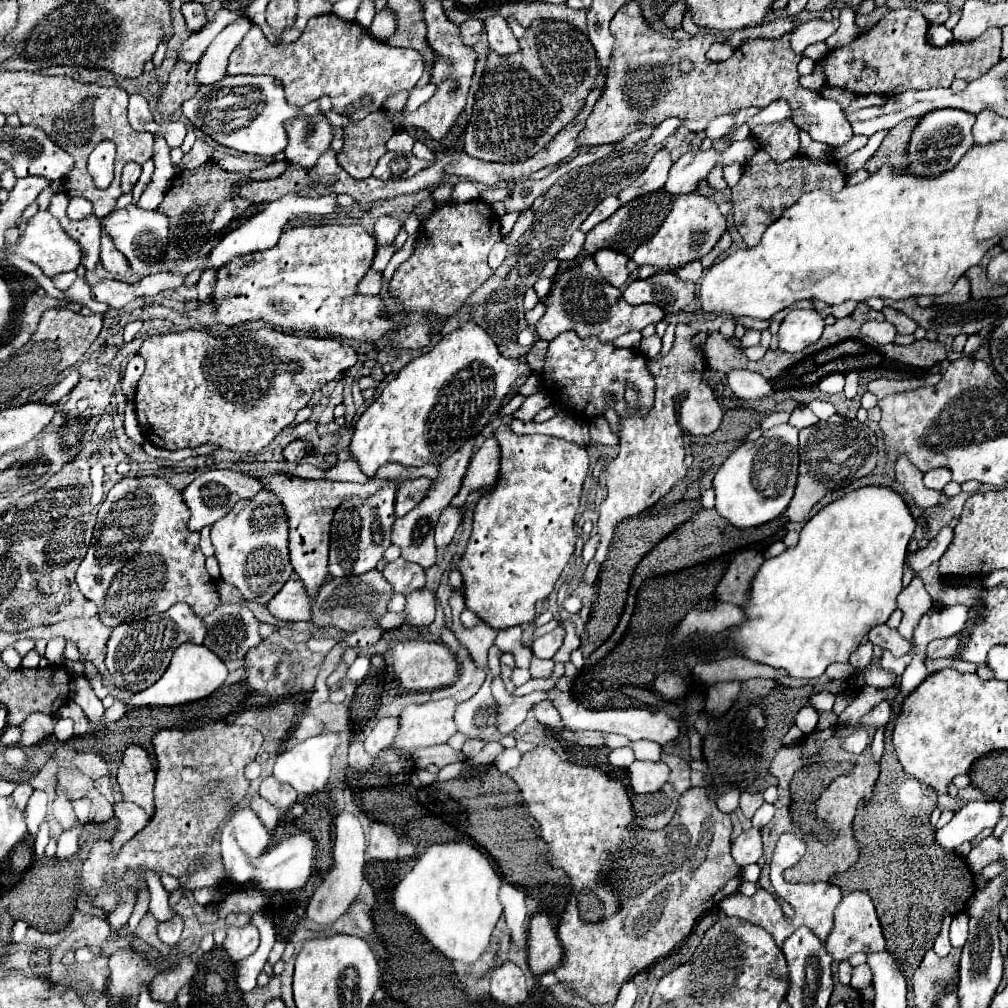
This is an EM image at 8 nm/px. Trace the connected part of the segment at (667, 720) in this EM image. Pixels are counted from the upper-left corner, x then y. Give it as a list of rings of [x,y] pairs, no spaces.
[[[550,690],[550,702],[554,708],[562,714],[562,720],[566,726],[574,726],[574,730],[602,730],[602,732],[614,732],[614,734],[624,734],[630,740],[652,740],[660,746],[672,742],[678,738],[680,728],[678,722],[672,720],[666,712],[648,712],[644,708],[628,708],[628,710],[586,710],[580,706],[570,694],[562,694],[558,690]]]

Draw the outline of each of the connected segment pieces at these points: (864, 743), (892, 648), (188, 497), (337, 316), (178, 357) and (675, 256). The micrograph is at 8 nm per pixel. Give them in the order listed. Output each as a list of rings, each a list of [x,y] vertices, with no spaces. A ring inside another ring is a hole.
[[[858,726],[850,736],[844,738],[842,742],[842,750],[850,752],[850,754],[862,754],[868,748],[868,728],[866,726]]]
[[[880,624],[880,626],[874,626],[870,632],[868,632],[868,640],[874,644],[874,646],[880,646],[882,650],[888,650],[892,656],[900,658],[904,654],[910,652],[912,648],[912,642],[902,638],[898,630],[892,630],[888,628],[886,624]]]
[[[208,470],[200,474],[188,488],[182,490],[184,502],[192,510],[192,518],[188,522],[190,530],[202,530],[204,526],[212,526],[220,518],[224,518],[238,500],[252,498],[260,492],[262,484],[256,478],[250,478],[244,472],[232,472],[232,470]]]
[[[360,224],[288,228],[282,232],[278,246],[264,250],[262,254],[246,254],[246,258],[236,258],[230,262],[230,266],[218,270],[218,282],[214,288],[216,320],[224,326],[236,326],[248,320],[266,320],[274,326],[310,332],[316,336],[344,336],[374,342],[398,326],[394,318],[382,316],[384,304],[380,296],[356,296],[356,286],[370,270],[374,254],[374,236]]]
[[[260,328],[260,330],[246,330],[246,332],[238,332],[238,334],[230,334],[230,336],[212,336],[208,332],[198,332],[198,330],[184,330],[184,332],[168,332],[168,334],[156,334],[156,336],[148,336],[142,344],[142,348],[138,350],[138,354],[144,358],[146,362],[146,370],[142,374],[142,378],[138,380],[138,388],[136,388],[136,416],[138,416],[138,424],[142,428],[142,434],[146,436],[148,442],[152,442],[154,446],[166,448],[166,450],[180,450],[180,448],[198,448],[202,444],[216,444],[218,448],[224,450],[232,450],[232,452],[260,452],[264,446],[268,446],[276,434],[286,428],[294,418],[296,412],[300,408],[304,408],[308,404],[308,400],[312,398],[312,394],[316,390],[320,390],[324,384],[328,384],[330,380],[334,380],[338,374],[346,372],[348,368],[352,368],[356,364],[356,352],[352,346],[346,346],[334,338],[316,338],[316,336],[292,336],[292,334],[284,334],[278,332],[274,328]],[[296,360],[300,364],[304,364],[304,368],[300,372],[288,372],[288,362]]]
[[[700,194],[676,196],[672,202],[672,208],[670,208],[666,220],[662,222],[662,226],[658,228],[658,232],[648,242],[644,242],[636,248],[636,252],[632,254],[632,260],[638,266],[644,266],[644,264],[654,264],[660,268],[682,266],[684,262],[706,256],[726,230],[728,230],[726,218],[718,212],[718,206],[714,204],[712,198],[706,198]]]

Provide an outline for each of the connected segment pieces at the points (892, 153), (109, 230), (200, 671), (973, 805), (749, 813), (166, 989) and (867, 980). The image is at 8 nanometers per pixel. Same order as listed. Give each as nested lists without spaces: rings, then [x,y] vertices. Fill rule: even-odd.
[[[908,118],[908,122],[902,122],[902,124],[894,126],[888,132],[888,136],[880,144],[880,148],[864,164],[864,168],[868,170],[868,174],[874,174],[884,164],[890,164],[896,172],[904,170],[904,164],[906,164],[906,142],[910,140],[910,130],[912,130],[914,122],[918,122],[918,118]]]
[[[130,204],[128,208],[114,210],[108,216],[100,218],[100,226],[104,232],[114,240],[116,248],[128,258],[134,272],[144,272],[158,264],[162,260],[162,254],[166,252],[166,236],[168,236],[168,218],[164,214],[148,212],[138,208],[136,204]]]
[[[188,642],[188,644],[182,644],[174,652],[168,670],[164,672],[164,676],[158,682],[154,682],[146,692],[138,692],[122,702],[128,710],[154,708],[154,706],[182,706],[182,704],[196,702],[200,698],[210,696],[216,688],[220,688],[224,684],[226,676],[228,676],[228,668],[214,652],[210,652],[206,646],[194,646]]]
[[[968,802],[944,828],[936,830],[936,842],[954,850],[964,842],[970,842],[984,828],[994,828],[1000,820],[1000,812],[1000,802]]]
[[[742,792],[742,796],[740,796],[740,810],[742,810],[744,816],[750,818],[750,820],[752,820],[752,816],[754,816],[754,812],[756,812],[762,804],[764,804],[764,800],[762,800],[762,794],[760,794],[760,792],[758,792],[758,794]]]
[[[186,956],[178,960],[178,966],[174,970],[166,970],[166,974],[160,974],[150,982],[150,996],[156,1002],[174,1002],[180,988],[190,984],[192,976],[196,972],[196,964]]]
[[[866,964],[854,966],[854,976],[852,976],[852,988],[862,990],[866,986],[872,986],[872,970]]]

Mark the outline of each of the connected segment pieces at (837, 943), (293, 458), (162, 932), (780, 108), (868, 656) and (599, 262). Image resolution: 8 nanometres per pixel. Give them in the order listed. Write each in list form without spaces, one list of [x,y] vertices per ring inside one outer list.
[[[852,892],[842,898],[842,902],[834,910],[834,928],[828,936],[825,946],[834,961],[848,960],[856,952],[872,954],[872,952],[882,952],[886,948],[874,904],[866,892]]]
[[[292,440],[286,448],[284,448],[284,458],[292,464],[298,464],[306,454],[306,446],[302,440]]]
[[[174,914],[170,920],[158,924],[158,938],[160,938],[164,944],[174,946],[174,944],[180,940],[182,928],[184,928],[182,916],[180,916],[180,914]]]
[[[774,100],[772,104],[768,104],[766,108],[760,110],[758,116],[752,116],[748,120],[748,126],[756,126],[756,124],[774,124],[774,122],[782,122],[782,120],[790,120],[792,118],[792,110],[788,106],[786,100]]]
[[[870,642],[858,646],[856,652],[850,656],[850,664],[854,668],[864,668],[864,666],[870,664],[870,660],[872,660],[872,644]]]
[[[600,248],[594,252],[594,262],[598,266],[598,270],[602,272],[602,276],[612,284],[612,286],[624,286],[624,282],[628,280],[628,256],[610,248]]]

